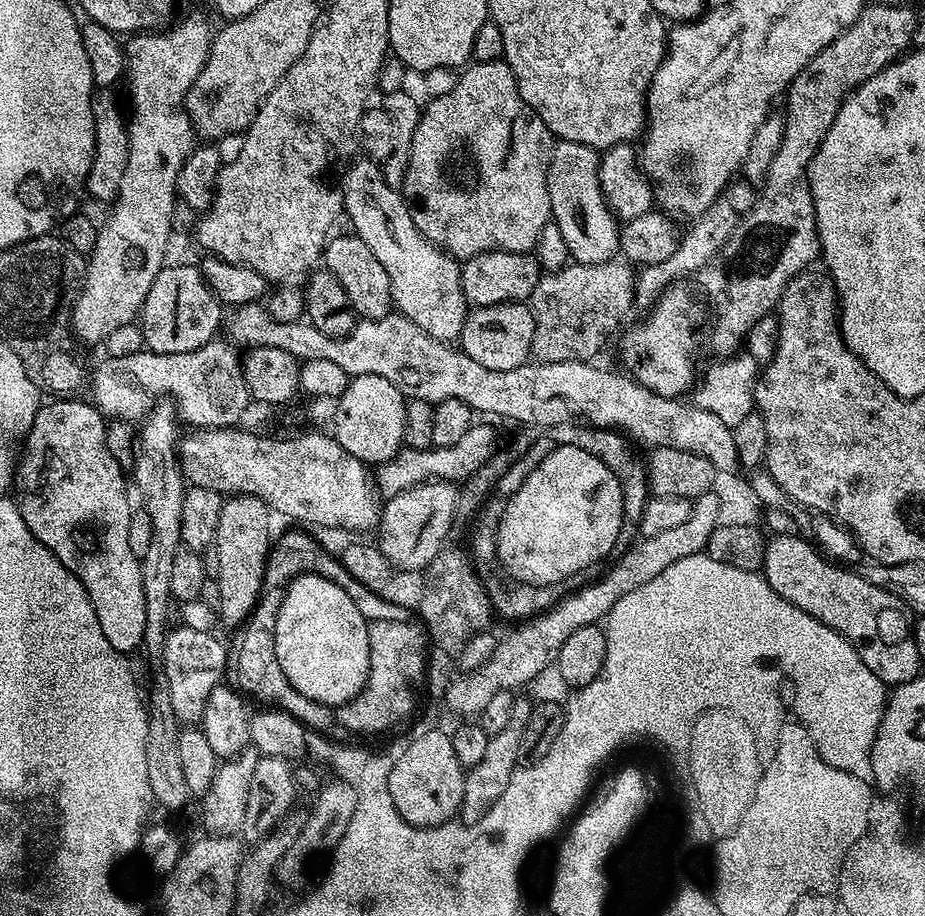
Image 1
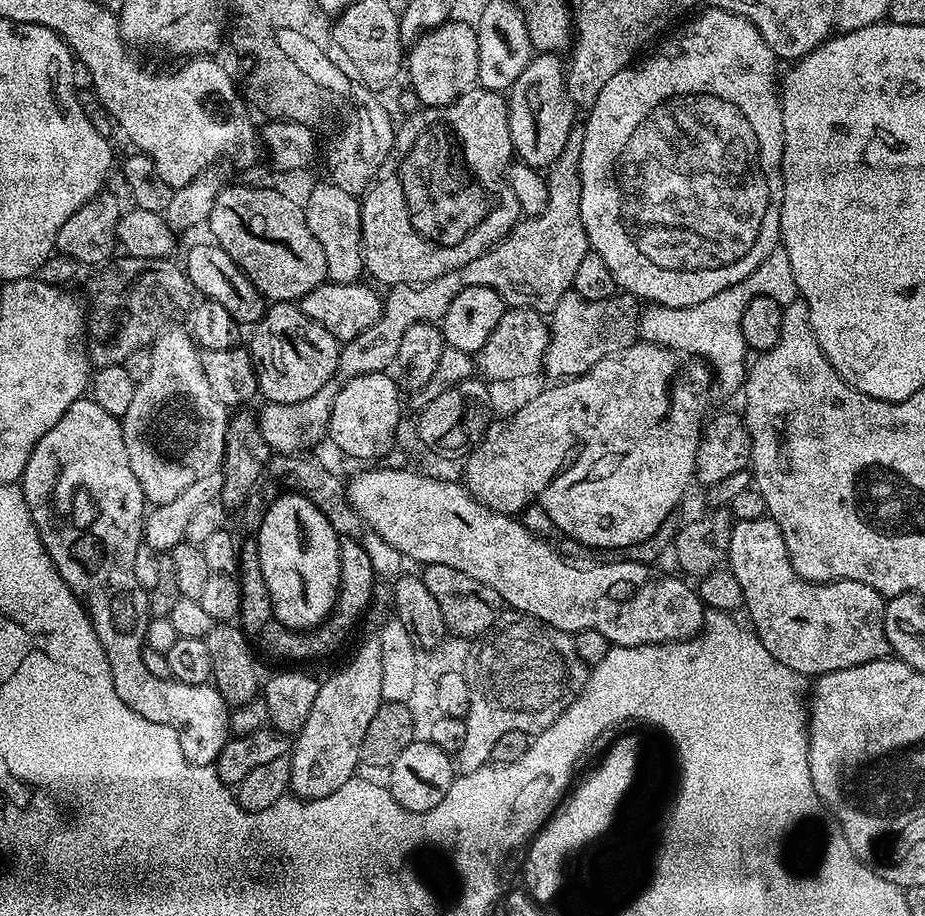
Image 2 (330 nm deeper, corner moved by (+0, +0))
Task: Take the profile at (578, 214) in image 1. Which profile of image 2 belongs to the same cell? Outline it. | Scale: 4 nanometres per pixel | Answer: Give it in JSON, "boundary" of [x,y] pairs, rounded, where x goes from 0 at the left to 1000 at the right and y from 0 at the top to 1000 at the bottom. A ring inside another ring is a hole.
{"boundary":[[[579,59],[547,102],[551,151],[557,169],[575,183],[591,186],[608,168],[618,136],[624,134],[625,119],[614,102],[614,84],[606,62]]]}

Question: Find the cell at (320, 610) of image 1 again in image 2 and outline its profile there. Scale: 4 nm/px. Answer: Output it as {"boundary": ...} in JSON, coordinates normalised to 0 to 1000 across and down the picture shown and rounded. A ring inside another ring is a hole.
{"boundary":[[[311,535],[308,541],[303,541],[291,555],[284,556],[280,575],[276,578],[279,609],[282,610],[283,630],[294,654],[294,670],[304,681],[311,686],[332,688],[343,686],[359,668],[363,648],[368,640],[368,592],[365,585],[354,568],[351,561],[319,535]]]}

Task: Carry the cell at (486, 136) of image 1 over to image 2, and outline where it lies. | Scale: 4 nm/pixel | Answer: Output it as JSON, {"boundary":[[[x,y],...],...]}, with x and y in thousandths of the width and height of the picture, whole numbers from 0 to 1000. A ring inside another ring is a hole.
{"boundary":[[[511,94],[507,100],[501,100],[491,111],[486,111],[482,116],[477,118],[465,118],[462,116],[455,117],[453,121],[442,126],[440,130],[431,136],[430,143],[428,145],[428,154],[424,160],[423,174],[421,174],[417,182],[412,187],[411,191],[406,193],[402,199],[402,204],[394,211],[391,217],[389,218],[389,233],[391,234],[391,269],[394,270],[394,291],[396,294],[397,300],[400,302],[408,311],[415,310],[414,312],[427,312],[430,310],[455,310],[456,308],[465,308],[469,303],[478,303],[478,299],[486,299],[486,295],[491,295],[495,290],[504,290],[504,286],[512,286],[512,282],[517,282],[522,277],[526,271],[532,271],[537,266],[545,257],[547,257],[555,247],[558,246],[558,241],[563,239],[564,233],[562,226],[560,225],[560,216],[556,216],[556,207],[551,207],[549,202],[549,182],[556,177],[556,163],[554,160],[554,152],[551,151],[551,129],[549,128],[549,111],[548,108],[542,102],[531,100],[525,96],[520,96],[518,94]],[[458,203],[478,203],[478,205],[493,205],[493,210],[489,214],[482,214],[484,210],[480,210],[480,214],[467,225],[467,229],[461,229],[467,234],[467,240],[452,240],[454,236],[450,234],[450,225],[445,225],[445,218],[450,218],[450,207],[456,207]],[[443,218],[443,223],[441,223]],[[443,225],[445,225],[445,231],[443,231]],[[445,236],[452,245],[452,255],[450,255],[450,249],[445,247]],[[525,236],[525,245],[519,247],[519,238]],[[478,240],[493,240],[493,245],[484,247],[484,249],[491,249],[491,251],[484,251],[484,258],[486,253],[493,253],[491,258],[495,258],[493,262],[493,269],[486,271],[486,269],[478,269],[478,271],[469,271],[465,269],[465,253],[467,249],[476,249],[476,251],[469,251],[469,253],[482,253],[478,251],[480,245]],[[512,249],[512,255],[510,258],[504,258],[504,251],[510,251]],[[406,306],[408,307],[406,307]],[[411,309],[411,310],[410,310]]]}

